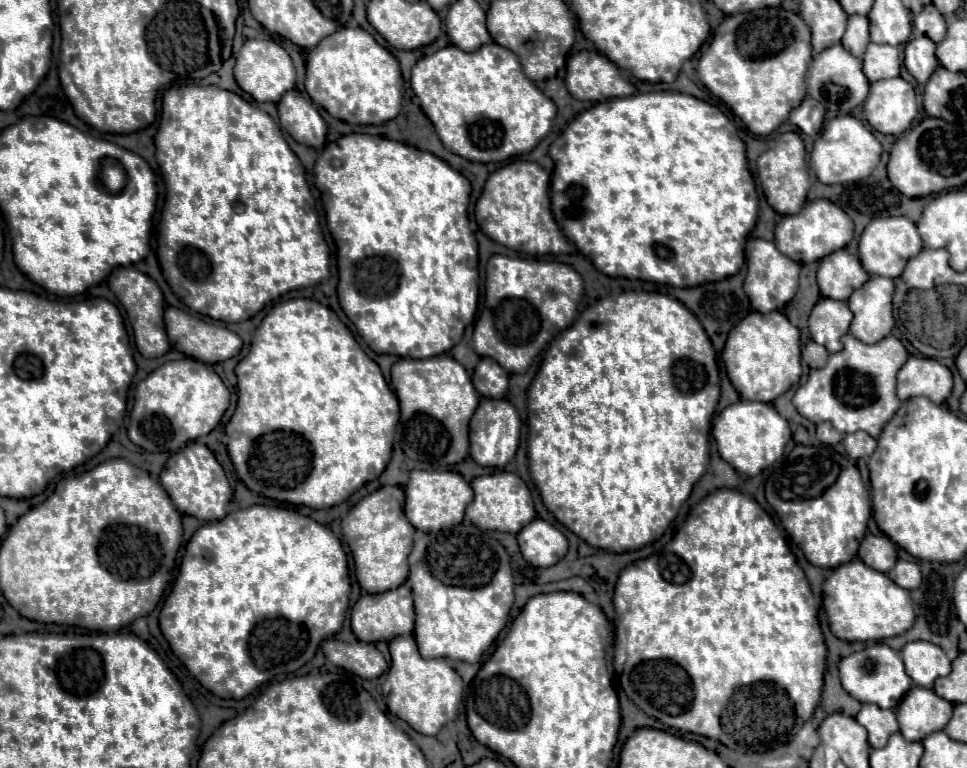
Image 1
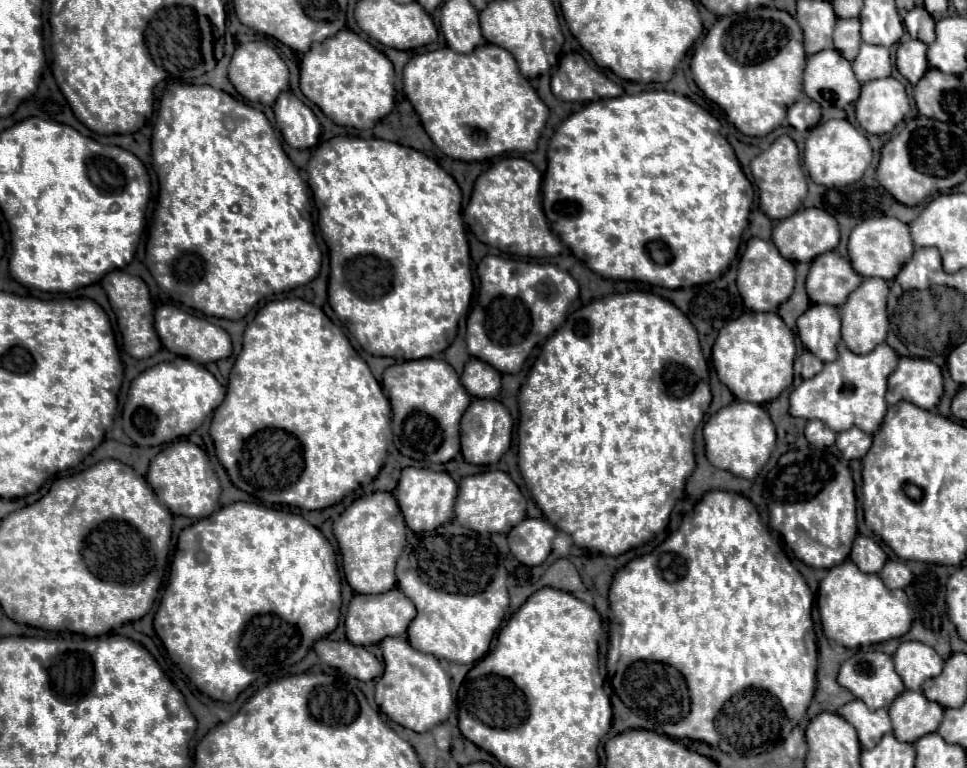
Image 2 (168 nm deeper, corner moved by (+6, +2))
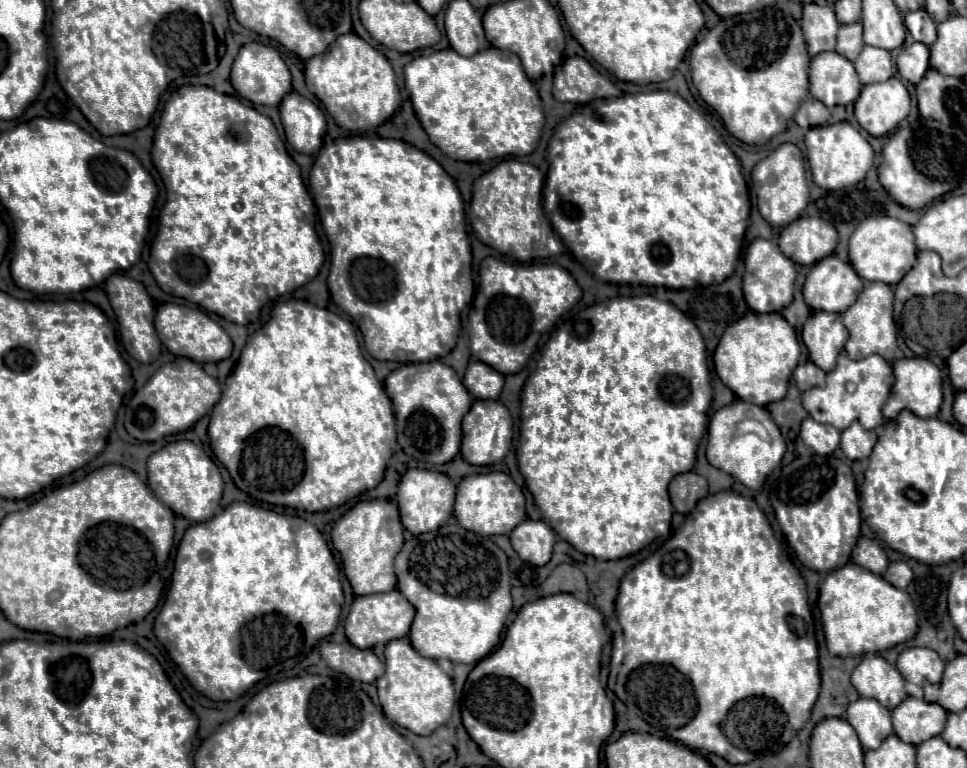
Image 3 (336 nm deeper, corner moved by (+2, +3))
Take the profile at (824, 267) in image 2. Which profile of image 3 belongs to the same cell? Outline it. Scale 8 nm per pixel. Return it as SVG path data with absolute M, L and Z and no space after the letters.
M835 255L815 263L803 285L805 303L813 311L843 313L863 291L863 281L855 269Z

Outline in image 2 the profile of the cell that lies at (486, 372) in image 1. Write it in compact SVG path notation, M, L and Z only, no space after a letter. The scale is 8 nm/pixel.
M471 358L465 364L461 382L473 398L495 398L501 388L501 374L487 362Z

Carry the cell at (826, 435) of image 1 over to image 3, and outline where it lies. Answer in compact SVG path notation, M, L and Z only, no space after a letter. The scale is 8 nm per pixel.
M811 417L801 421L801 439L817 455L831 455L839 447L841 433L833 425L821 425Z

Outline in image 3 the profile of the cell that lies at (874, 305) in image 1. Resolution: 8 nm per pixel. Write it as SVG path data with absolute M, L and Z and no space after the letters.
M867 283L863 293L857 297L855 305L851 305L841 317L843 325L849 331L849 341L845 345L845 351L851 359L863 359L871 353L885 357L889 363L895 359L897 329L893 321L893 287L885 283Z

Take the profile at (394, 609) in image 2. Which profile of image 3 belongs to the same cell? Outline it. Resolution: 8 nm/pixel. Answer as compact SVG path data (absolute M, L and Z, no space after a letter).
M393 589L389 593L355 597L351 611L347 615L347 621L345 621L345 635L351 645L355 645L359 649L371 649L375 645L385 645L393 639L405 637L409 633L413 617L415 617L415 611L411 609L409 601L397 589Z

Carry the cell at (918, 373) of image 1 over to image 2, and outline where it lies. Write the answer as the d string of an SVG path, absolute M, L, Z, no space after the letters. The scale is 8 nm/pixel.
M899 358L889 378L887 404L899 400L913 402L925 410L933 410L943 394L943 374L937 364L925 358Z

